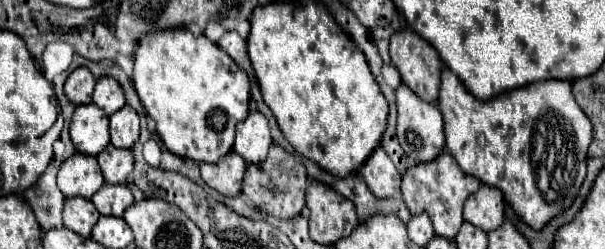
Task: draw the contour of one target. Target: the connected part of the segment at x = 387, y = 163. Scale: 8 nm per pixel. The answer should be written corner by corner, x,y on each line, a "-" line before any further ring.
377,146
367,162
361,164
359,174
379,198
395,198
401,192
401,172
393,166
391,158
381,146

